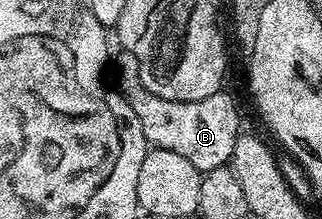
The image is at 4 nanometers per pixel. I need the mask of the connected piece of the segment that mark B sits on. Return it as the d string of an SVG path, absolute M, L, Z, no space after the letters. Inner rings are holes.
M124 51L118 54L118 57L117 54L115 57L116 88L131 107L131 111L135 111L135 119L139 119L146 142L152 148L175 151L175 155L183 155L183 159L187 159L187 163L191 163L191 167L195 167L203 175L232 162L235 143L237 138L242 136L243 129L237 101L228 91L207 95L207 99L198 101L159 99L159 95L151 95L151 91L143 87L135 55Z

